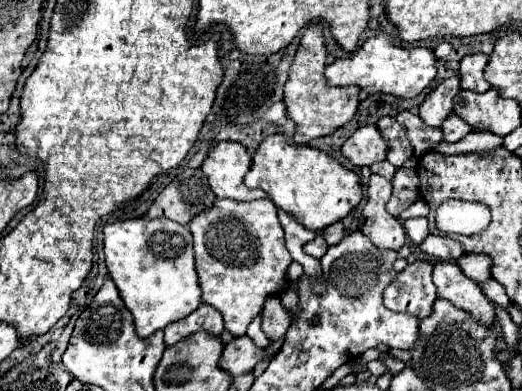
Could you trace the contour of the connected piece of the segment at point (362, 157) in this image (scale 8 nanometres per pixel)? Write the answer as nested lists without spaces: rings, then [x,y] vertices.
[[[369,124],[361,126],[351,138],[345,140],[341,154],[355,166],[371,166],[375,162],[383,162],[387,156],[387,142],[381,138],[379,130]]]

